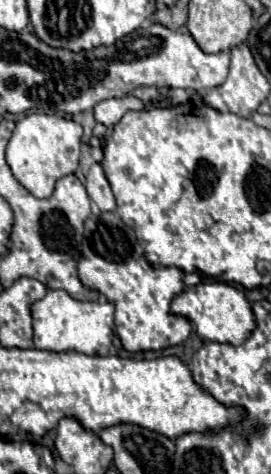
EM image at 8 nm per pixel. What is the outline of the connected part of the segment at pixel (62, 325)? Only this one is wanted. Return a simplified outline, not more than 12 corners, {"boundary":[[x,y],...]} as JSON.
{"boundary":[[48,289],[34,347],[108,355],[114,307]]}

